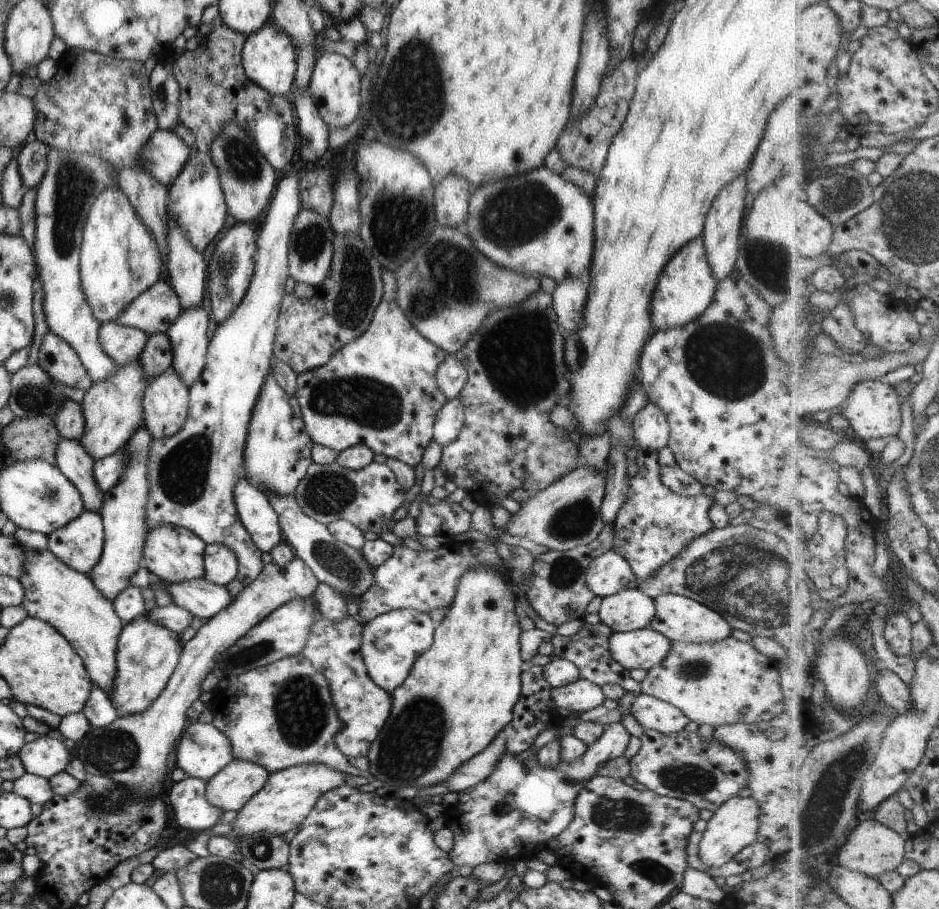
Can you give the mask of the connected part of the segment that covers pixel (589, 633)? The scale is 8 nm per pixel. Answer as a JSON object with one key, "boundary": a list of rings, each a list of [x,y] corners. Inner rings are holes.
{"boundary":[[[581,624],[581,628],[567,636],[567,656],[575,656],[575,666],[579,666],[579,672],[581,672],[581,679],[589,680],[591,684],[597,684],[601,687],[603,684],[617,684],[623,688],[623,691],[632,692],[637,695],[641,693],[639,690],[639,683],[634,682],[629,677],[629,672],[619,664],[614,662],[609,653],[609,638],[612,636],[612,631],[609,626],[605,624]]]}

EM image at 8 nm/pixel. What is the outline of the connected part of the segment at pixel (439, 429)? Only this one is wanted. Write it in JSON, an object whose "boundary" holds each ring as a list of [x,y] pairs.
{"boundary":[[[459,396],[447,400],[437,411],[434,425],[432,426],[432,440],[439,446],[448,445],[457,438],[463,426],[464,408]]]}

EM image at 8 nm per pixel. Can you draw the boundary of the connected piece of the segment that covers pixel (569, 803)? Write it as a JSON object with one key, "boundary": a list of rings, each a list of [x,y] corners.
{"boundary":[[[620,722],[607,724],[599,738],[593,744],[589,744],[587,750],[577,760],[573,760],[571,764],[559,760],[553,768],[543,768],[537,762],[537,758],[519,762],[514,758],[516,755],[505,752],[489,776],[458,793],[458,804],[450,806],[443,812],[444,824],[453,833],[454,843],[447,853],[450,861],[455,866],[466,864],[473,868],[476,864],[491,860],[509,863],[516,859],[527,861],[534,855],[536,858],[537,854],[546,848],[549,840],[559,835],[559,832],[565,830],[573,820],[573,800],[583,790],[585,782],[595,776],[599,766],[622,756],[629,737]]]}

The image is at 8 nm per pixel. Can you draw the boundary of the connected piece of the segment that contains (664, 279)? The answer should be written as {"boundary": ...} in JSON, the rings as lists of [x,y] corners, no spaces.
{"boundary":[[[697,236],[689,242],[685,242],[685,246],[681,246],[677,250],[677,254],[673,254],[673,258],[669,258],[669,262],[663,266],[663,270],[657,278],[657,288],[653,290],[653,298],[651,298],[651,306],[649,306],[649,316],[653,320],[651,322],[653,328],[655,330],[675,328],[697,318],[712,302],[716,282],[706,261],[701,238]]]}

